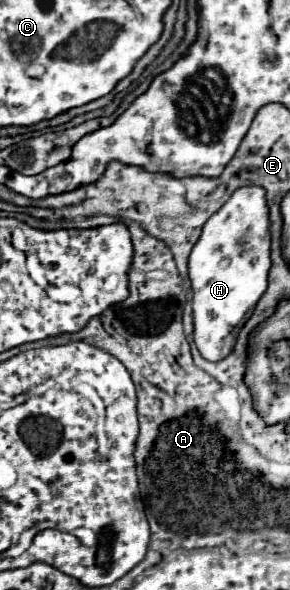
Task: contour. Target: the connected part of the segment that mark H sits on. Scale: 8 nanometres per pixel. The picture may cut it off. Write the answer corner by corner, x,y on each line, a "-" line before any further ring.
259,185
241,187
207,219
199,241
189,255
189,279
193,289
195,345
203,359
225,359
237,341
237,333
253,315
261,293
267,289
271,269
271,235
267,193

